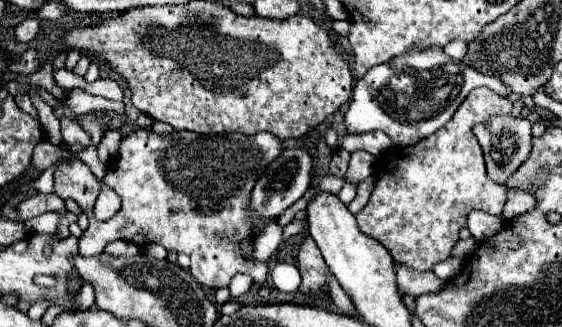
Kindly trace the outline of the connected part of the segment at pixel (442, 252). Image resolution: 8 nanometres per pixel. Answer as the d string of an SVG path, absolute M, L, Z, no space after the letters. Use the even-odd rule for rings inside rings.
M474 88L468 98L460 104L452 120L440 128L436 134L420 140L416 146L398 150L394 156L398 162L390 162L390 156L384 156L378 166L378 180L368 204L356 214L360 230L384 244L392 258L412 270L428 272L438 262L450 256L450 250L458 242L458 232L466 226L466 216L472 210L486 210L488 214L500 216L506 204L506 188L492 182L486 174L482 148L472 134L476 122L484 122L494 114L494 104L490 104L490 88Z

